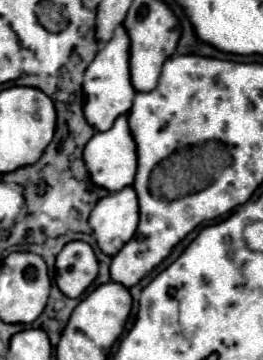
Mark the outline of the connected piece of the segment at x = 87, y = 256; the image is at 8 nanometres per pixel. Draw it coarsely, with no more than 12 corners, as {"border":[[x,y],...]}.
{"border":[[69,242],[57,256],[57,286],[79,298],[99,264],[87,242]]}

